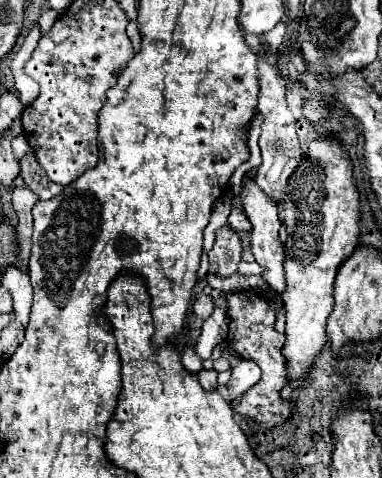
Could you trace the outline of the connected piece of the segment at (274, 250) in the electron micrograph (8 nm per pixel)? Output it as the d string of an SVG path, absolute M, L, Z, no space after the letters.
M243 176L243 194L241 194L241 204L245 208L247 218L251 220L253 228L251 228L251 248L255 254L255 260L265 268L263 272L263 280L275 288L277 292L285 290L285 272L283 272L283 260L285 260L285 252L283 252L283 244L279 242L279 228L281 228L281 220L277 216L277 204L255 184L255 176Z

